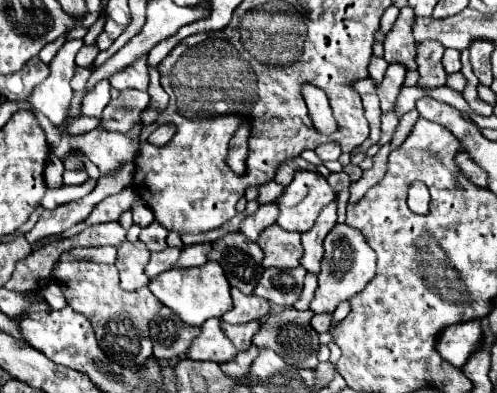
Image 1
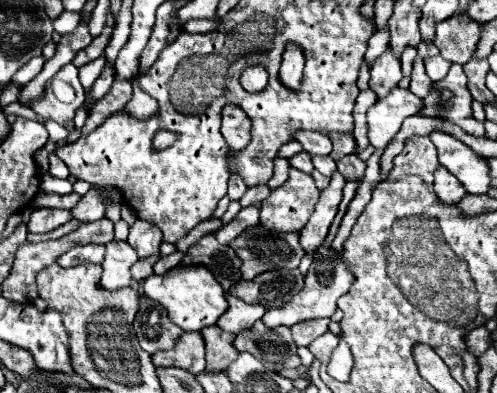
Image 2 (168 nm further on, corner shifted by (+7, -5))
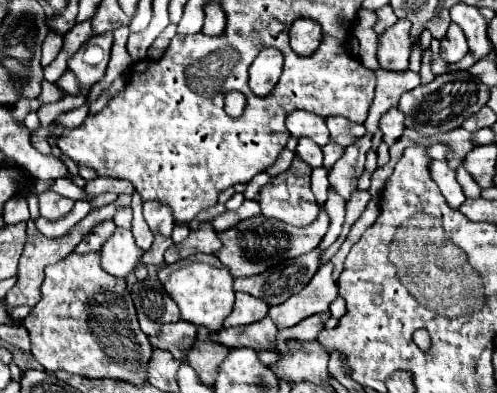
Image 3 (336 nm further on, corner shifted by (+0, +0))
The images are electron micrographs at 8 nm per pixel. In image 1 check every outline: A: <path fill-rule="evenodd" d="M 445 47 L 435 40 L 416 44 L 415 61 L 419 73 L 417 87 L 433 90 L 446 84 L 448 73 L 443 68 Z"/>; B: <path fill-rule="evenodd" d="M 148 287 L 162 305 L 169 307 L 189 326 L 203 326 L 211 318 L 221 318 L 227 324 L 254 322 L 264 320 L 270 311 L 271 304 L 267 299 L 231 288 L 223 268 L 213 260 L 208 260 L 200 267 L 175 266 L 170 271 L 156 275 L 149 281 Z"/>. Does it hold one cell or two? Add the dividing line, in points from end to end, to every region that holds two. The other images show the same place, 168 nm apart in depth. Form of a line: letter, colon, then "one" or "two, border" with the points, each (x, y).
A: one
B: two, border (231, 288), (229, 294), (232, 306), (220, 317)

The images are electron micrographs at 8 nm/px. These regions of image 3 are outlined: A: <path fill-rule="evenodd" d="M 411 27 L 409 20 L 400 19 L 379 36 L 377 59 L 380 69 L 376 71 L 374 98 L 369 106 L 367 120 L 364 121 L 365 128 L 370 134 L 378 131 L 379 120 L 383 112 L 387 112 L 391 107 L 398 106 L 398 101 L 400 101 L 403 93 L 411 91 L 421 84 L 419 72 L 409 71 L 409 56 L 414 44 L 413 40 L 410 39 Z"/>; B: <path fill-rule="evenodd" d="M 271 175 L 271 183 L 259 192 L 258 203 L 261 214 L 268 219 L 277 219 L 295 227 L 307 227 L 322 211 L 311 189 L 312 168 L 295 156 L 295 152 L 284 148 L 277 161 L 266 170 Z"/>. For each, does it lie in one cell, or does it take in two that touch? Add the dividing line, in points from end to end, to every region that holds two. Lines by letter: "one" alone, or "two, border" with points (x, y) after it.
A: two, border (380, 69), (383, 68), (397, 73), (408, 70)
B: two, border (295, 156), (287, 170), (272, 177)

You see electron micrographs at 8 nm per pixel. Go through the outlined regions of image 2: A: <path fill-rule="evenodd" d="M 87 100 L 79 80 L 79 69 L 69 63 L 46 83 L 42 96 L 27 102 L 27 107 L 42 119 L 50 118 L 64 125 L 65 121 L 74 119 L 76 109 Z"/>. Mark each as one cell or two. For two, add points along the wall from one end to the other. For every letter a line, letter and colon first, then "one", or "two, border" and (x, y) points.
A: one

